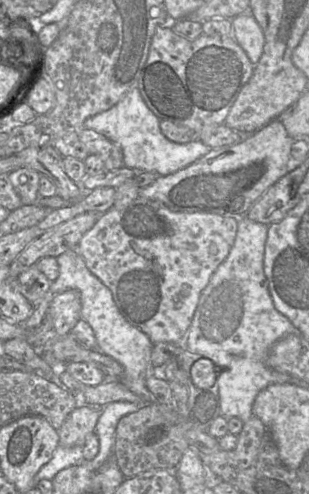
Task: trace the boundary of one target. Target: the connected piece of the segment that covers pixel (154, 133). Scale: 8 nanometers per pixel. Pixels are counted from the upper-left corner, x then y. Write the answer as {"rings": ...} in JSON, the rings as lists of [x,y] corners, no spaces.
{"rings":[[[137,87],[131,88],[110,109],[89,117],[82,127],[94,130],[117,144],[122,149],[125,167],[136,172],[153,172],[158,176],[186,168],[211,150],[197,139],[186,144],[167,139],[160,130],[160,119],[145,104]]]}

